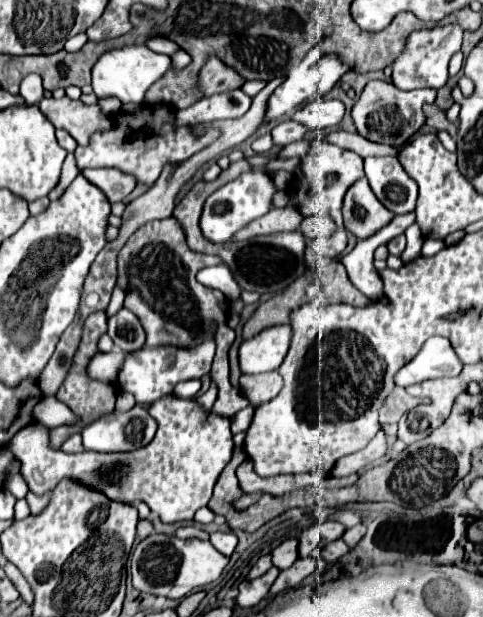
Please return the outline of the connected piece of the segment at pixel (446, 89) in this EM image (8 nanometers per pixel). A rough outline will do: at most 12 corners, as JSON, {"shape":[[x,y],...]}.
{"shape":[[461,75],[449,77],[437,91],[435,104],[448,110],[454,103],[451,89]]}

